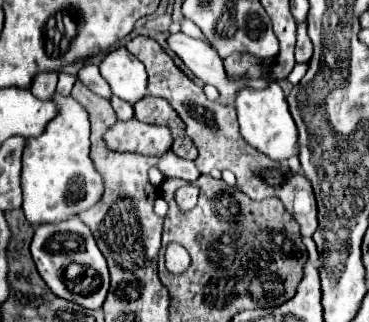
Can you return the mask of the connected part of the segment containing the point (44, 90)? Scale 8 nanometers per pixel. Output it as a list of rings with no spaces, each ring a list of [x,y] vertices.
[[[39,72],[35,76],[35,82],[31,84],[31,92],[41,100],[49,100],[51,94],[55,92],[55,86],[57,86],[57,72]]]

